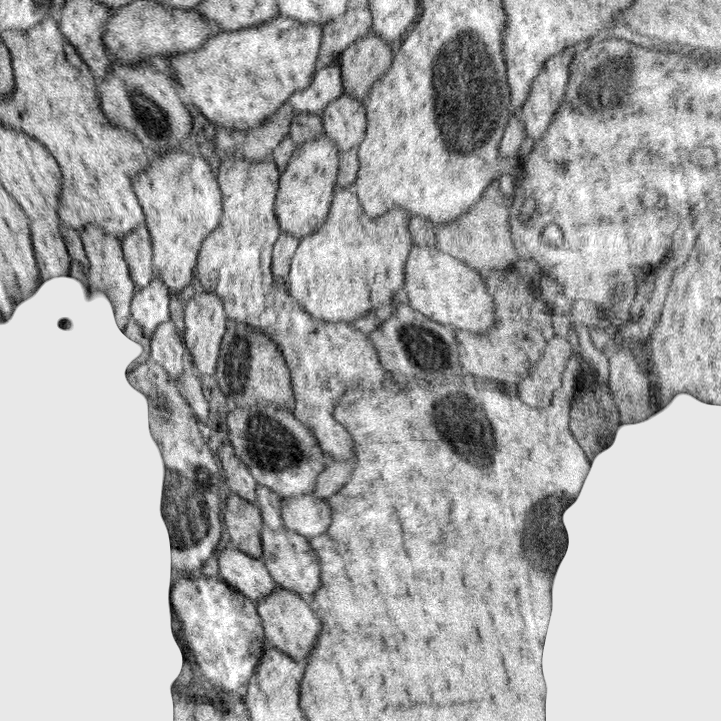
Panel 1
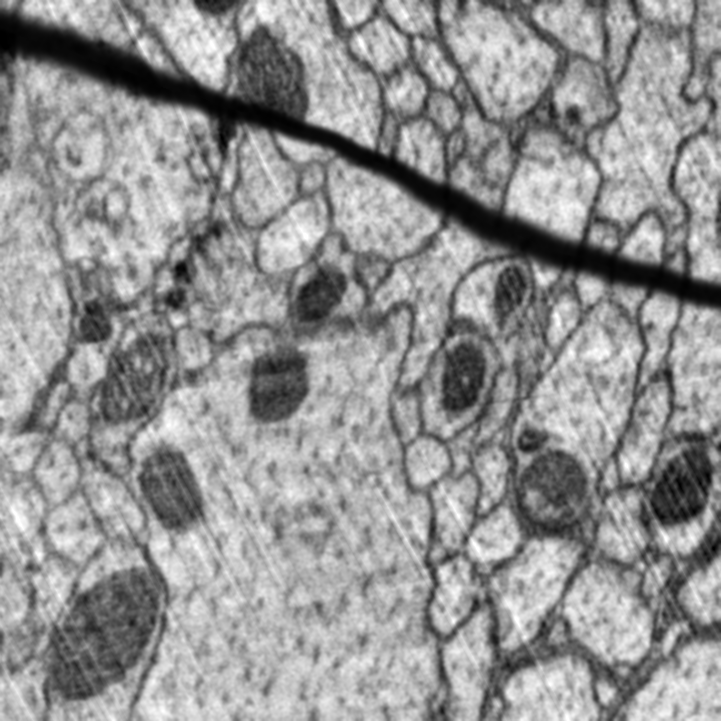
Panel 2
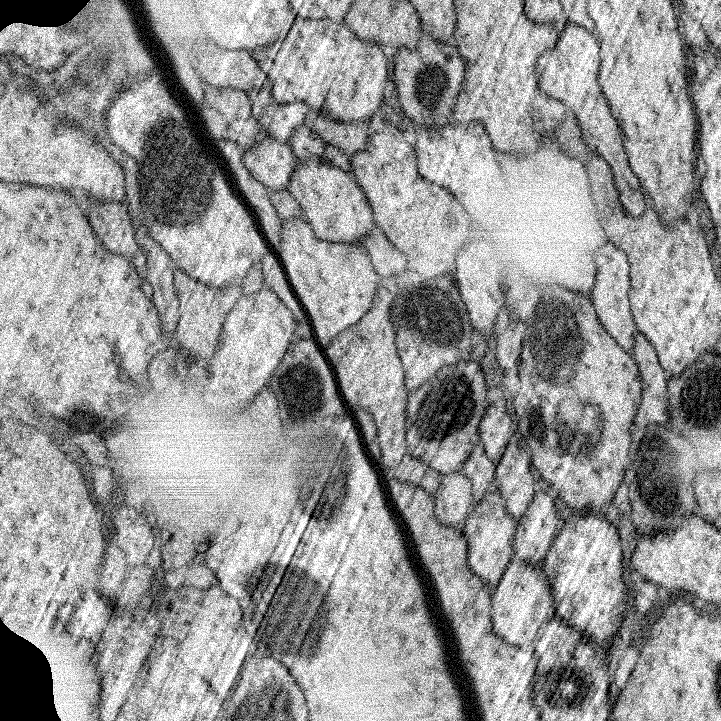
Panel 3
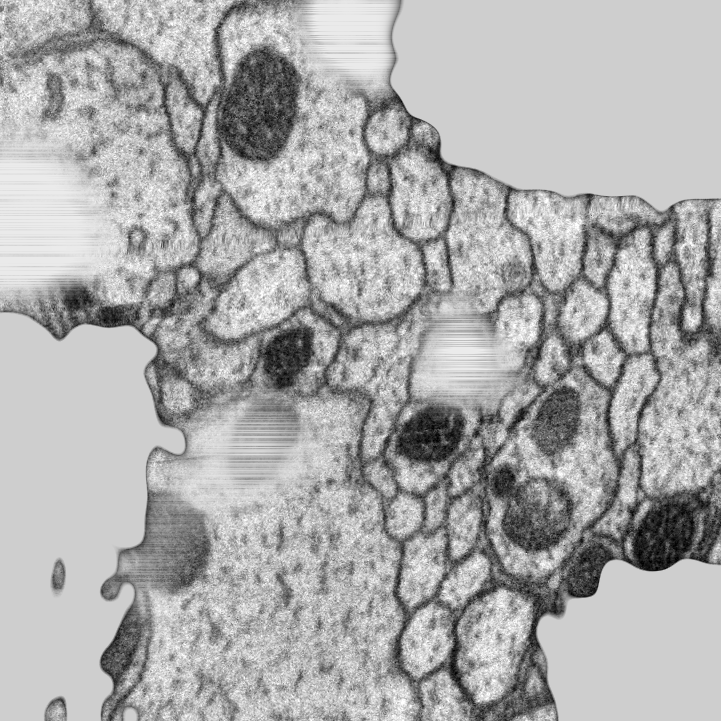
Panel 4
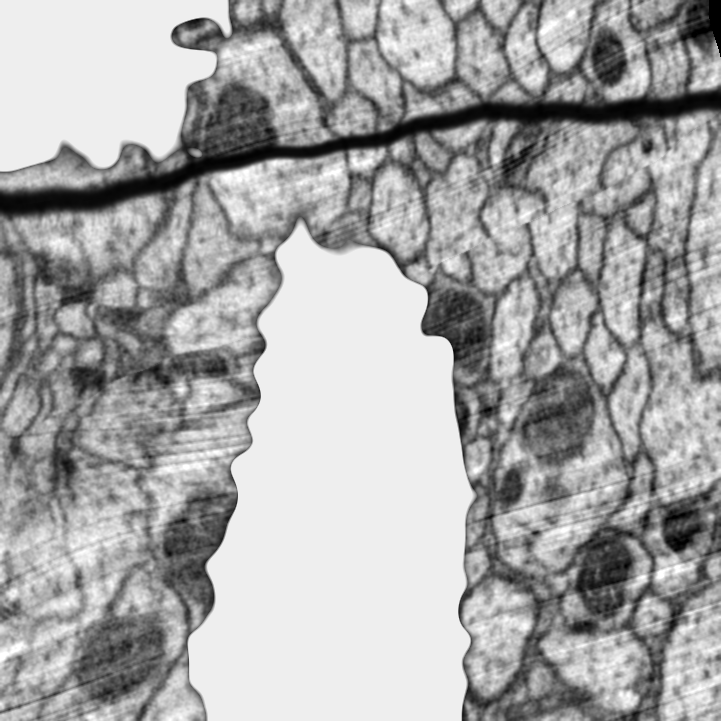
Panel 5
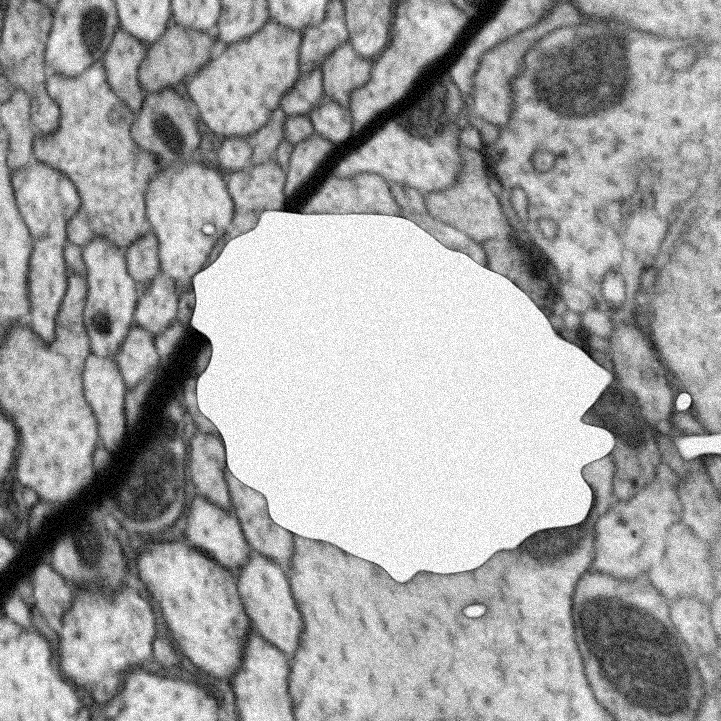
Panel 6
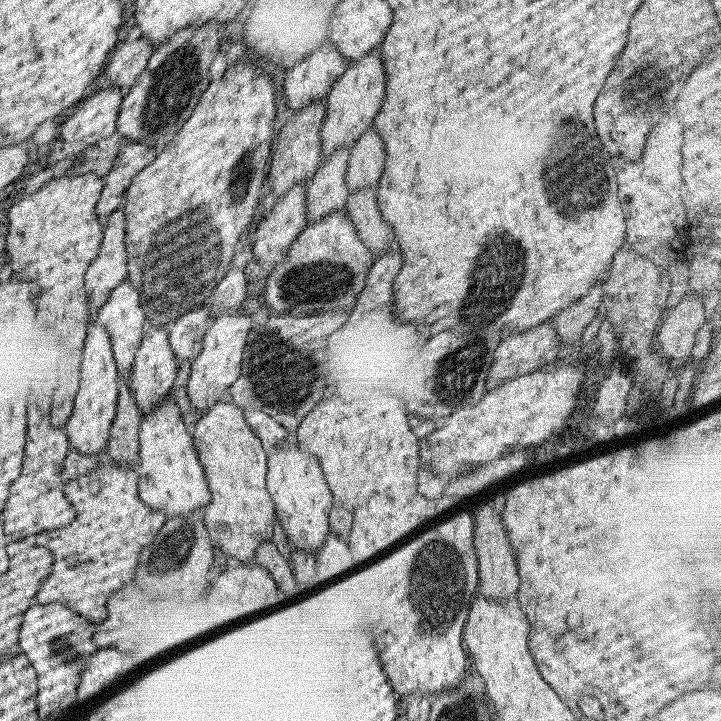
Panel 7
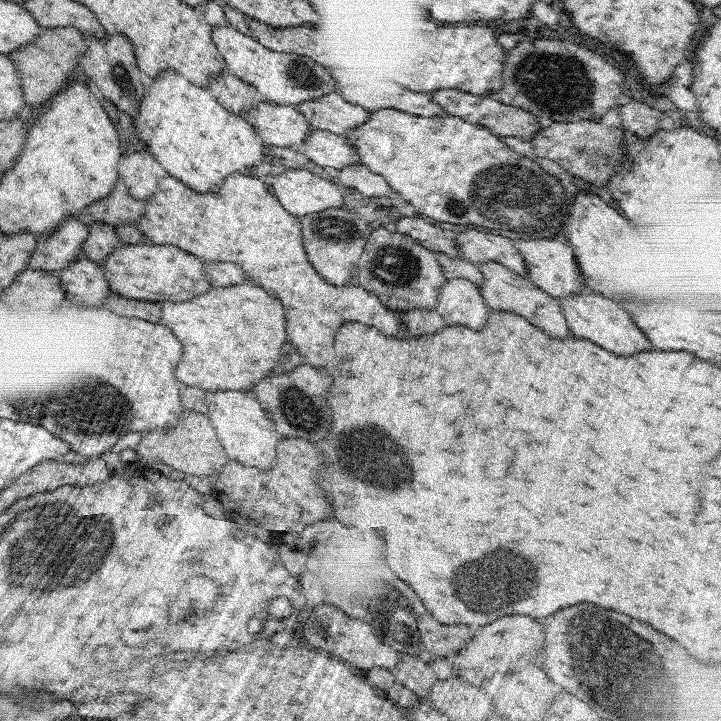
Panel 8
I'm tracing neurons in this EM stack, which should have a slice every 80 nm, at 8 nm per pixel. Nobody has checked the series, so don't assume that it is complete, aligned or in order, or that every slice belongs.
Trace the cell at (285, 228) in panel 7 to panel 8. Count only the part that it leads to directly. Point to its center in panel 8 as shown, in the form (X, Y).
(430, 234)

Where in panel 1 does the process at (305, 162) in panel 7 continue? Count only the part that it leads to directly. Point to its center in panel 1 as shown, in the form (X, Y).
(241, 519)

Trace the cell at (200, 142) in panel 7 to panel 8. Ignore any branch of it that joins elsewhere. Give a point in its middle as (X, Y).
(461, 177)

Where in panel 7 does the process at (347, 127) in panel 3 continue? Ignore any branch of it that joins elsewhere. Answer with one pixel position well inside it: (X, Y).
(267, 558)

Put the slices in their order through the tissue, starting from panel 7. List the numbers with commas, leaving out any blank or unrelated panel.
7, 5, 3, 4, 1, 6, 8, 2

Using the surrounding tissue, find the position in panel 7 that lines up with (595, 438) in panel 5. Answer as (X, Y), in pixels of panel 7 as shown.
(143, 249)

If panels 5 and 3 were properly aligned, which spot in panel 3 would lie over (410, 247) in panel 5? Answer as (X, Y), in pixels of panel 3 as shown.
(365, 237)

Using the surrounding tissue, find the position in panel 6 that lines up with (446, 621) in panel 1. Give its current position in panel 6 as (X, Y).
(434, 630)

